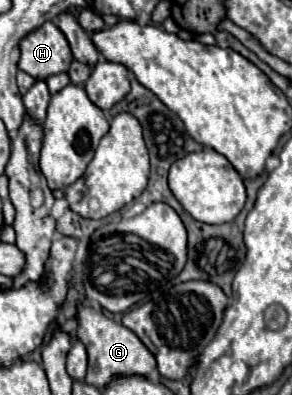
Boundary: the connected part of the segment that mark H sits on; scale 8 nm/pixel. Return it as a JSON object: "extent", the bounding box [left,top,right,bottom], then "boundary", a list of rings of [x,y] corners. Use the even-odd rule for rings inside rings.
{"extent":[19,22,73,80],"boundary":[[[45,22],[37,30],[29,32],[21,40],[19,50],[19,70],[37,80],[45,80],[51,74],[67,72],[73,62],[67,38],[55,26],[55,22]]]}

